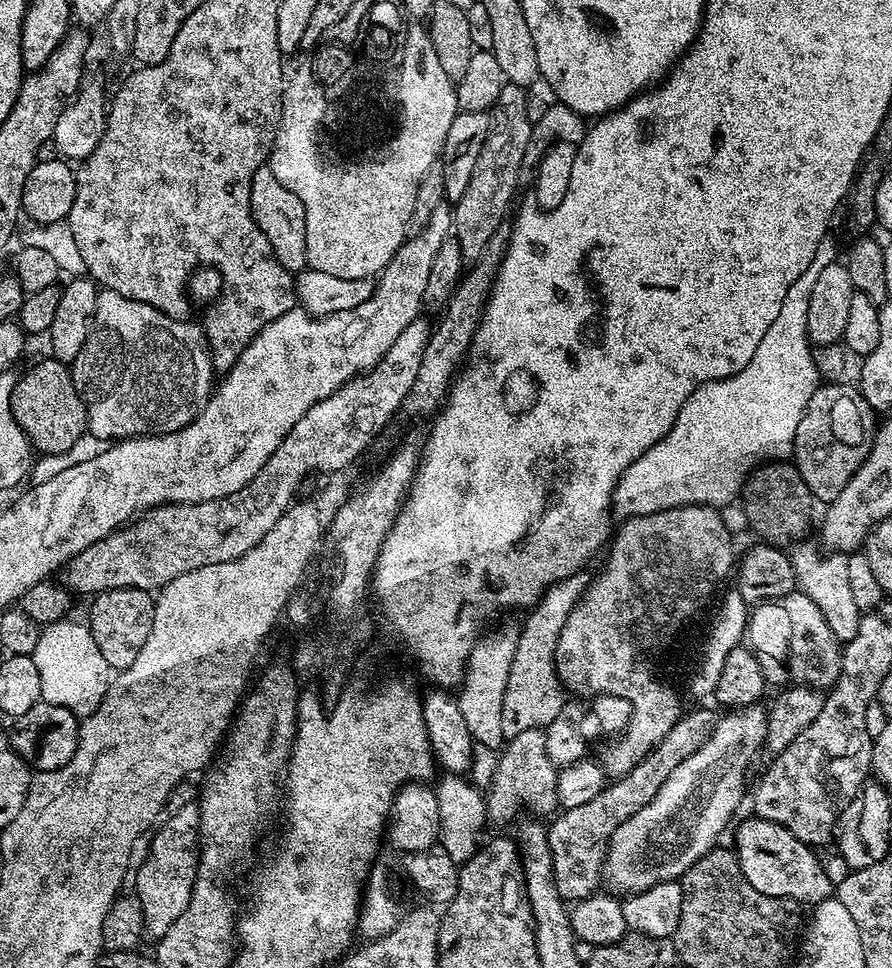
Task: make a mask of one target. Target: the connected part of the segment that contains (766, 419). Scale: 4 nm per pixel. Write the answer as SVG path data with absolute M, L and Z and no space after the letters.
M832 238L818 242L818 250L814 250L810 266L806 266L806 270L798 274L798 282L790 286L786 299L782 301L782 310L778 318L770 322L770 330L766 330L758 350L754 350L754 358L750 358L750 362L746 362L738 374L698 386L680 407L678 418L670 431L622 474L612 494L612 506L617 517L645 516L687 504L707 504L710 508L723 509L741 495L744 482L753 468L765 462L783 461L787 457L784 455L787 452L789 455L795 449L798 422L802 422L802 414L810 398L822 383L817 357L808 339L810 290L814 290L818 274L822 274L826 266L837 263L837 260L836 244Z

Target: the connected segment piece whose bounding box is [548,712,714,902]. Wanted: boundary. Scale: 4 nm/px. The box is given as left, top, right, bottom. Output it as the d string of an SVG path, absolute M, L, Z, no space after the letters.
M696 712L693 716L681 715L678 723L663 736L659 744L644 757L634 770L630 770L619 778L605 783L604 789L590 802L582 802L582 806L565 808L556 821L548 824L550 838L550 858L554 882L558 886L558 894L565 902L579 902L597 891L602 884L602 867L604 856L608 853L608 843L612 840L614 830L626 822L642 806L656 797L662 782L688 757L688 753L701 743L702 737L711 729L714 716L708 712Z

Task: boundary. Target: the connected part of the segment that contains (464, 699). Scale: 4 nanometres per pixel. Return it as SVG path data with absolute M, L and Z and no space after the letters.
M510 630L486 636L477 639L468 656L468 667L458 688L458 703L462 710L462 718L466 718L466 726L470 726L473 741L477 745L485 744L486 747L492 748L495 744L503 745L506 740L504 732L500 729L502 698L506 694L506 678L510 678L510 662L514 658L516 632Z

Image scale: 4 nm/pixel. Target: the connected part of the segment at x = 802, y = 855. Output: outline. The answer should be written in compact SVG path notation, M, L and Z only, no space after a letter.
M756 819L746 821L736 832L734 851L740 859L742 874L746 874L746 882L750 882L754 890L762 890L762 894L785 896L797 900L801 906L815 906L829 899L834 892L834 880L812 853L815 851L794 838L788 828L772 820Z

